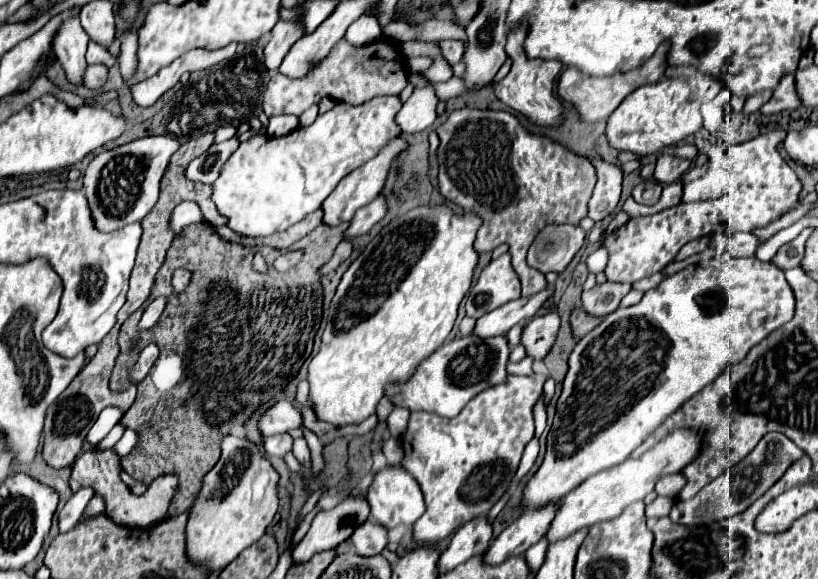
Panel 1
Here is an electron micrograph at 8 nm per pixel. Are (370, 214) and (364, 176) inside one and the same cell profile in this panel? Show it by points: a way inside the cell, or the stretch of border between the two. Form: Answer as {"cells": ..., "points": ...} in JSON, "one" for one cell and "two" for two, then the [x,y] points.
{"cells":"two","points":[[348,222],[351,222],[351,219],[359,209],[369,205],[380,194]]}

